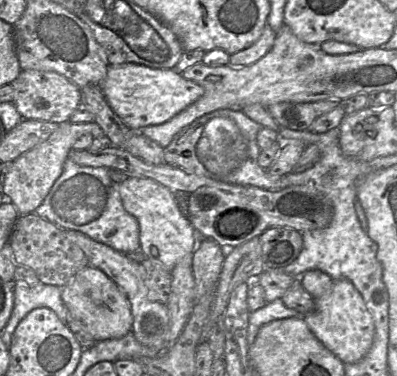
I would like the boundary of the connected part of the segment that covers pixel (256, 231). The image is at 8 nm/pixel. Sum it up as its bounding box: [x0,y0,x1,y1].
[69,145,334,249]

